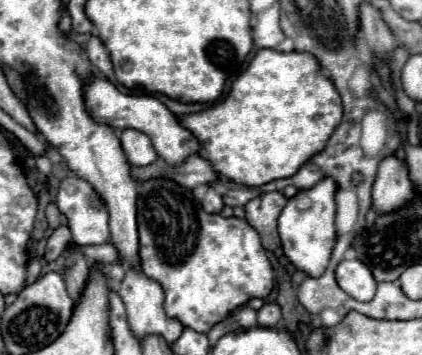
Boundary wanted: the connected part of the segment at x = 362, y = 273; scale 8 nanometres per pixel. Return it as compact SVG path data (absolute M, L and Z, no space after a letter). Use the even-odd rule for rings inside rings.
M342 260L336 268L336 282L358 302L368 302L376 294L376 280L362 260Z

